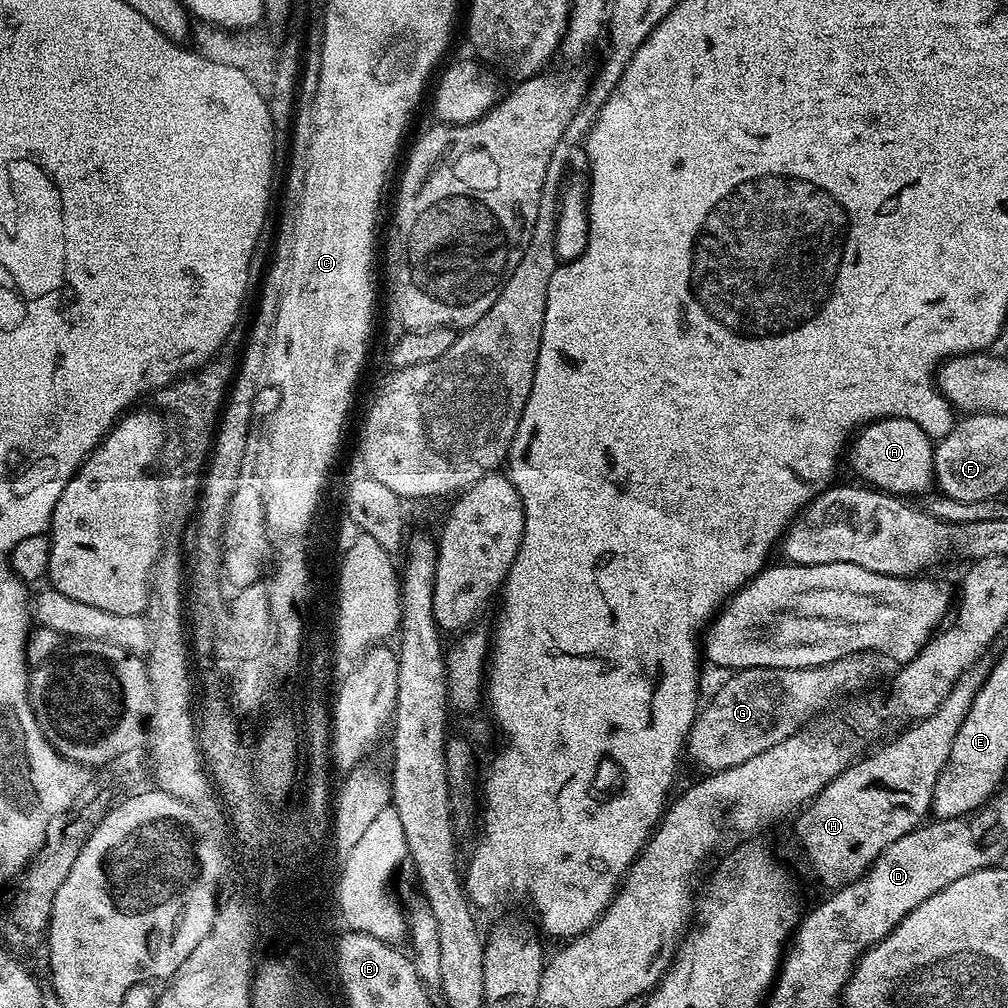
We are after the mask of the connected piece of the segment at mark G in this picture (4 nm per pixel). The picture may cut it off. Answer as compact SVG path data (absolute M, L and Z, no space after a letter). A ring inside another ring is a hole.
M857 654L813 668L741 668L733 671L729 675L732 677L713 694L712 701L697 711L686 741L687 759L689 756L698 767L705 768L705 773L711 774L738 766L746 762L746 758L770 750L770 746L778 746L778 742L799 732L812 720L811 716L830 707L839 696L848 696L866 687L876 676L876 660L872 654Z

